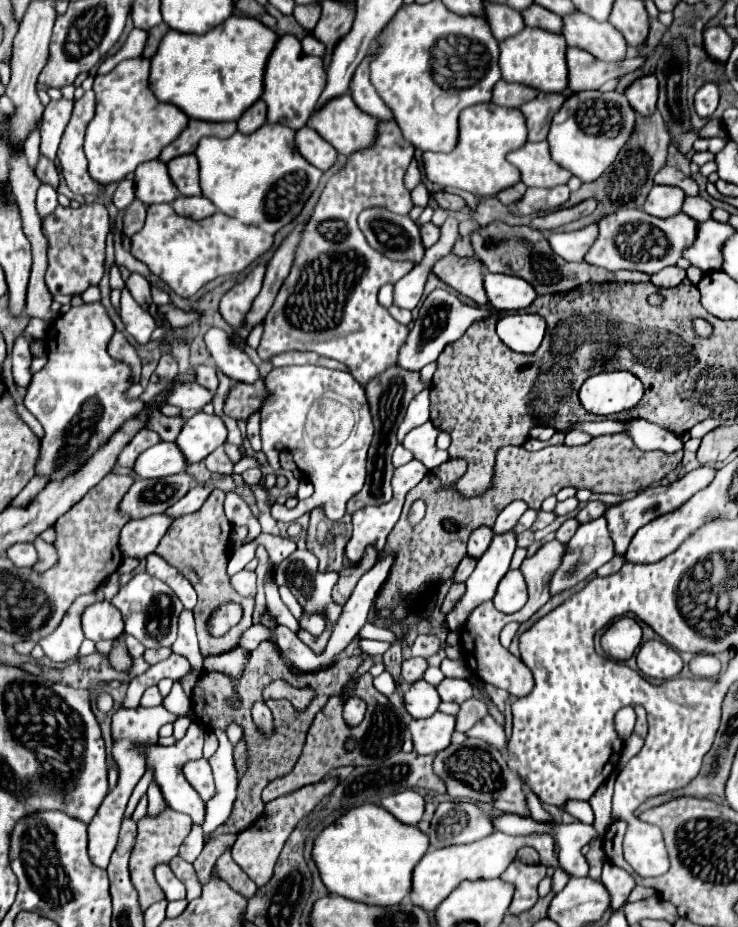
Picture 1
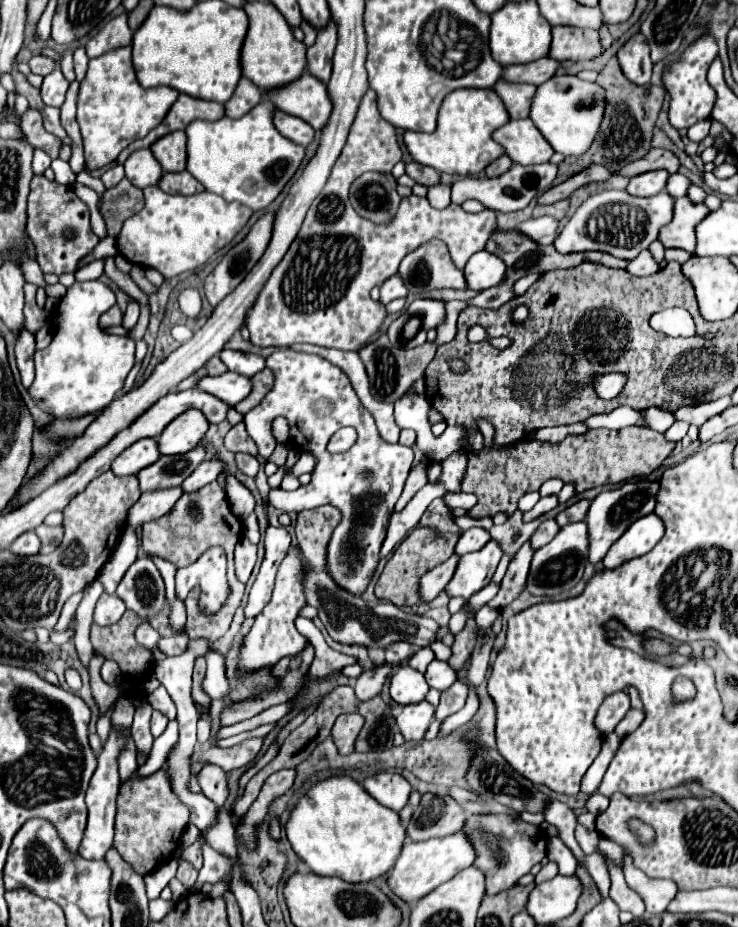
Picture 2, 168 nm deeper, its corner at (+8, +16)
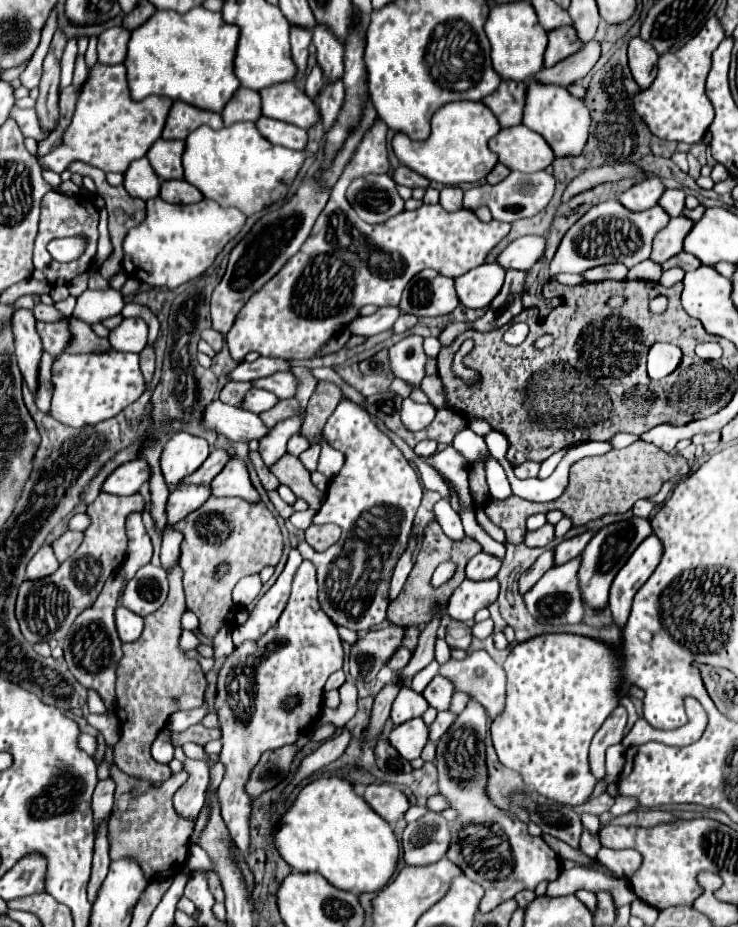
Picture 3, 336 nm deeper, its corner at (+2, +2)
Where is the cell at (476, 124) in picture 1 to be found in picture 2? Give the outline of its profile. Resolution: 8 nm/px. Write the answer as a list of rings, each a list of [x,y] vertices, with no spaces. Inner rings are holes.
[[[456,90],[444,98],[438,116],[438,128],[432,134],[406,132],[404,142],[418,164],[432,166],[444,174],[478,176],[488,164],[504,156],[504,148],[492,140],[492,132],[510,120],[500,96],[490,90]]]

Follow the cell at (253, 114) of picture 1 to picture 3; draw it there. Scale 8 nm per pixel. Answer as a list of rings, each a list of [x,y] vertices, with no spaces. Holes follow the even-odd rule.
[[[238,88],[234,92],[234,96],[230,98],[230,102],[224,106],[222,110],[222,120],[226,126],[236,124],[236,122],[254,122],[258,120],[262,104],[260,104],[260,94],[256,90],[250,88]]]

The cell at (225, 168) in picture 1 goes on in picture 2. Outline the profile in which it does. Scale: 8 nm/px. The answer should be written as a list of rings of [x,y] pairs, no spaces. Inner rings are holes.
[[[262,100],[256,108],[252,108],[252,112],[244,114],[238,120],[232,120],[228,116],[224,116],[224,118],[220,118],[216,122],[194,120],[186,128],[186,136],[188,136],[188,166],[186,166],[186,170],[208,192],[212,192],[216,196],[222,196],[228,202],[240,202],[240,204],[252,208],[254,212],[268,208],[268,204],[274,202],[276,196],[282,192],[286,182],[296,174],[296,170],[302,164],[304,154],[306,154],[304,148],[300,148],[292,140],[284,138],[274,128],[274,122],[272,122],[274,112],[276,112],[276,106],[270,100]]]

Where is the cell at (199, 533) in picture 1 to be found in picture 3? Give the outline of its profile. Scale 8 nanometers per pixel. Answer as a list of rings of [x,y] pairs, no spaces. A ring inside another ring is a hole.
[[[210,496],[198,510],[188,514],[176,524],[184,534],[180,566],[184,570],[184,592],[188,608],[200,618],[200,632],[214,638],[222,622],[234,620],[232,588],[236,582],[250,574],[260,574],[266,566],[276,566],[282,558],[284,538],[280,526],[266,504],[256,504],[232,496]],[[228,564],[228,572],[216,578],[216,570]]]

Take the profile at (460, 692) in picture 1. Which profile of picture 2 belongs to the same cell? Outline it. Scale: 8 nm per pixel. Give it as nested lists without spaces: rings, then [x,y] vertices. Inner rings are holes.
[[[432,660],[428,664],[428,670],[426,670],[426,682],[430,688],[436,688],[436,690],[448,690],[454,682],[456,682],[456,672],[454,668],[448,664],[448,662],[442,662],[442,660]]]

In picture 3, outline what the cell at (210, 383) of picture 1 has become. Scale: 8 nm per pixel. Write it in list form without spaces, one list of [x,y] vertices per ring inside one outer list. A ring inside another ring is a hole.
[[[228,382],[222,392],[220,392],[220,400],[224,404],[230,404],[230,406],[236,406],[240,408],[242,406],[242,400],[246,396],[246,392],[252,388],[250,382]]]

